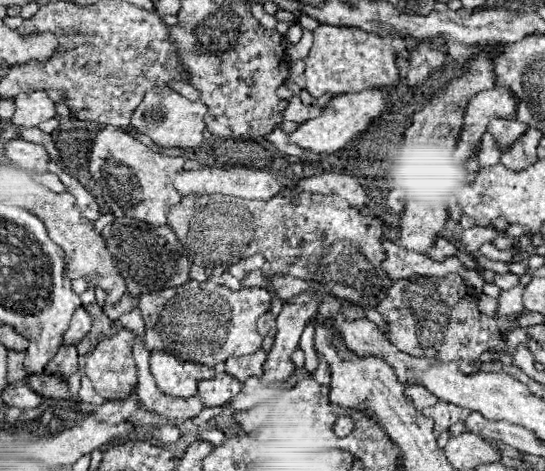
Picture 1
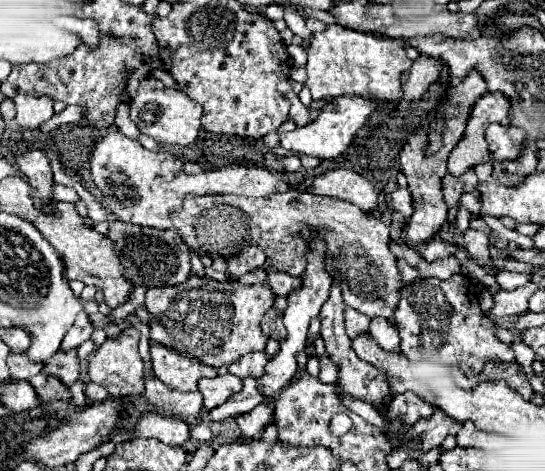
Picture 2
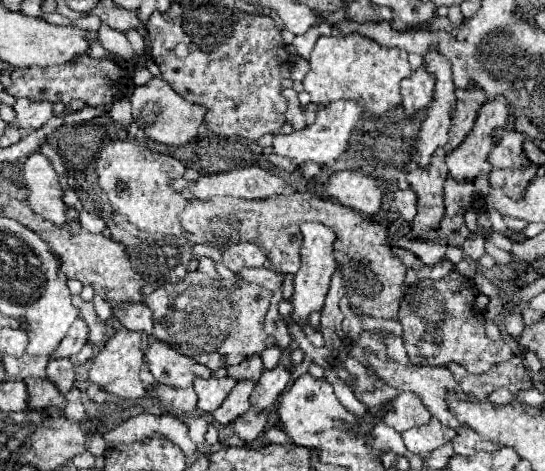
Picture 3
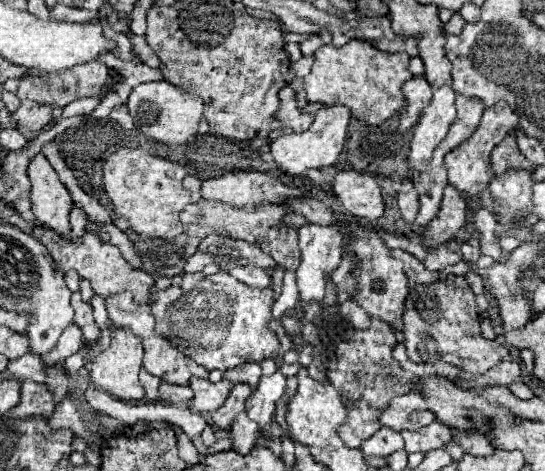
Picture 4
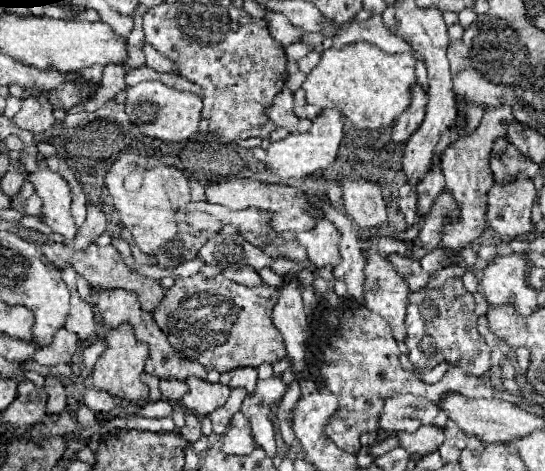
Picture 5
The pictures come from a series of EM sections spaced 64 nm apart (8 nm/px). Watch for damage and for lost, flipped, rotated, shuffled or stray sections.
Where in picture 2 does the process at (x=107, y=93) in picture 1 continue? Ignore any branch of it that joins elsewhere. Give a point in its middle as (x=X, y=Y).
(x=100, y=79)

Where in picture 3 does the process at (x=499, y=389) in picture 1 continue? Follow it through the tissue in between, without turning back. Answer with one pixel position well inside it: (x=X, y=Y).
(x=544, y=442)

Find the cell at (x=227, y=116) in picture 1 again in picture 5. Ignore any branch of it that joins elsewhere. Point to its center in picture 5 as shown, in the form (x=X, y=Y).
(x=240, y=67)

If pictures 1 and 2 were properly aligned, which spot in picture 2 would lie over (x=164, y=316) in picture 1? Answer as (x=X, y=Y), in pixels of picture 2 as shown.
(x=167, y=313)

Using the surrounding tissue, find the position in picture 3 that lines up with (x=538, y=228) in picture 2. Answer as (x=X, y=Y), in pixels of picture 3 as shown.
(x=538, y=228)

